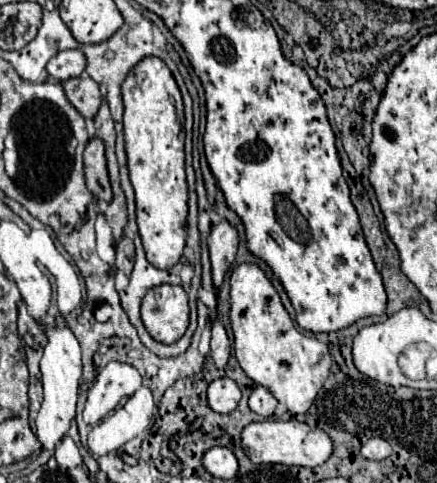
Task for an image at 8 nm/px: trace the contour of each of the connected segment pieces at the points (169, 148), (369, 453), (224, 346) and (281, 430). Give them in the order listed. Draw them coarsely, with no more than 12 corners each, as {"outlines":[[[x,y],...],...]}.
{"outlines":[[[160,58],[124,80],[124,146],[146,258],[186,246],[180,90]],[[372,438],[362,446],[362,456],[384,460],[392,446],[382,438]],[[216,316],[212,322],[210,358],[224,368],[230,356],[230,340]],[[262,420],[240,434],[254,464],[320,466],[332,454],[324,430]]]}

